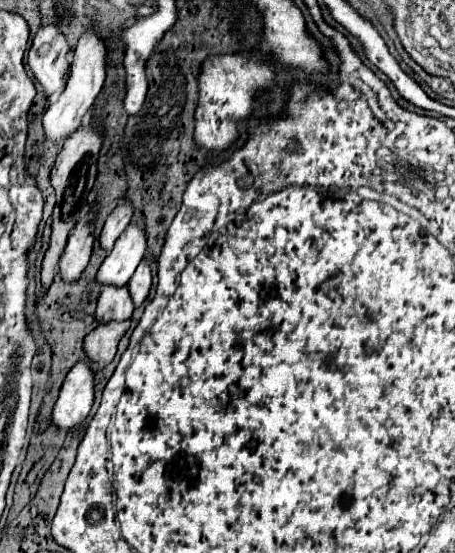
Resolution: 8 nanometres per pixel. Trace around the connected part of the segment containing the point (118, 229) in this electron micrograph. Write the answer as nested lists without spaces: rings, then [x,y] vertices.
[[[122,199],[118,203],[118,207],[106,219],[106,223],[102,227],[102,233],[98,237],[98,243],[100,243],[100,247],[106,253],[114,247],[114,243],[118,241],[118,237],[122,235],[122,231],[126,229],[126,225],[130,223],[130,217],[132,217],[132,207],[130,207],[130,203],[126,199]]]

